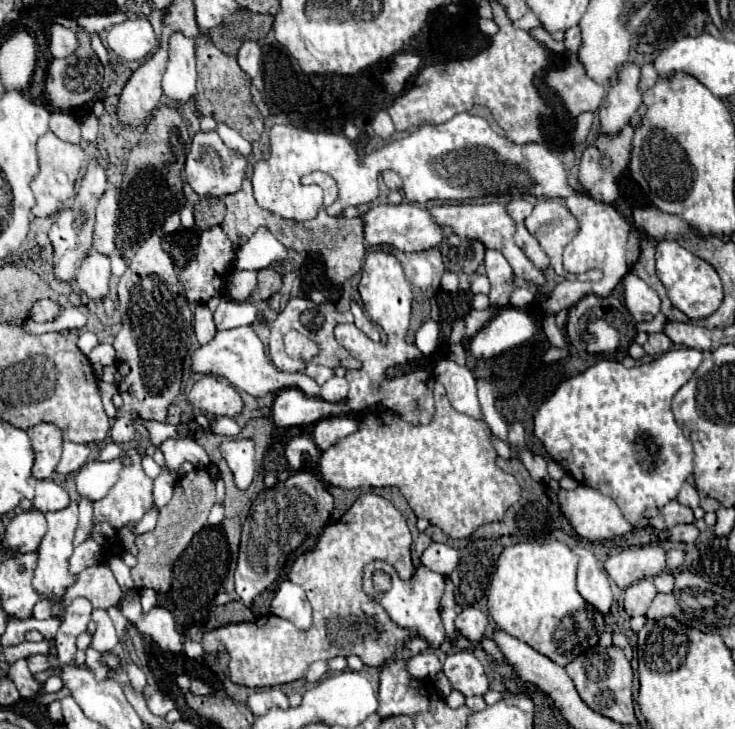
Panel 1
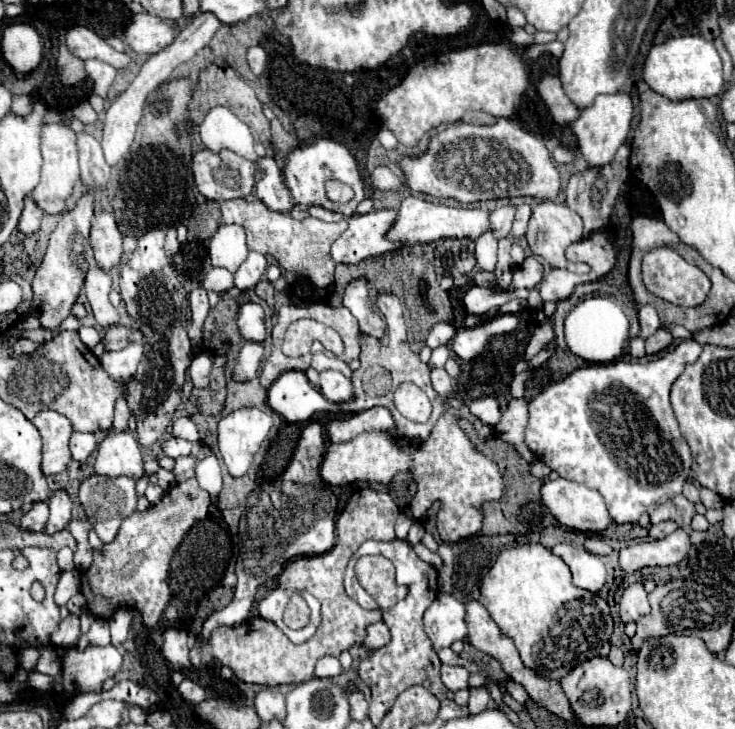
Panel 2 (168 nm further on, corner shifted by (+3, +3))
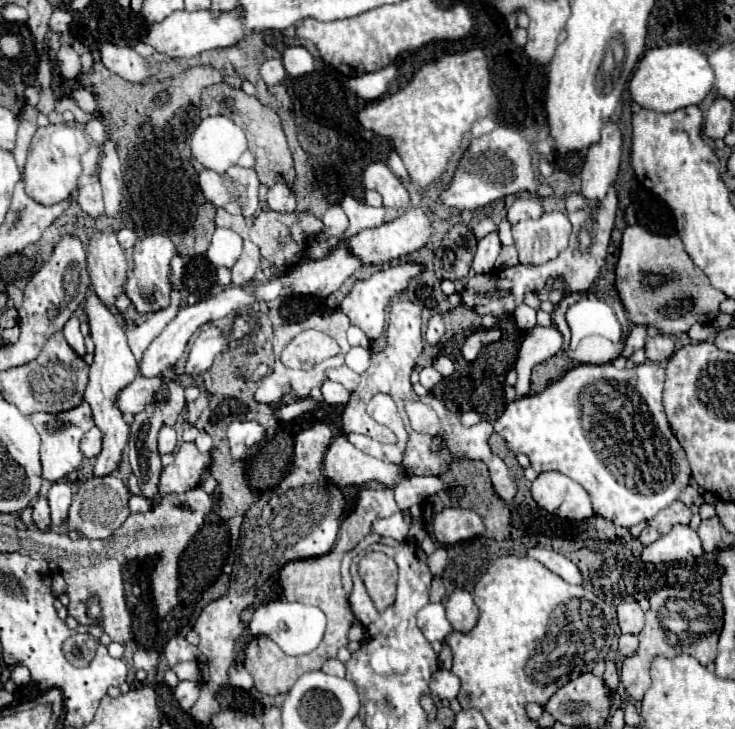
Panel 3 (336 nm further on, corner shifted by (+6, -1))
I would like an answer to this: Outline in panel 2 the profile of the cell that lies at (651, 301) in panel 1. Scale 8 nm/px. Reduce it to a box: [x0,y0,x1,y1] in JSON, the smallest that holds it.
[639,305,661,339]

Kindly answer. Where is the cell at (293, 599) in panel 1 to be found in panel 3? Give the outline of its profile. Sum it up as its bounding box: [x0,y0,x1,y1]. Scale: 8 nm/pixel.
[250,599,326,655]

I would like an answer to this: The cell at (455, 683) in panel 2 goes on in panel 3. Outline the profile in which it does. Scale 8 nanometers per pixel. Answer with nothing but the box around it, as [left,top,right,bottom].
[430,669,460,701]

